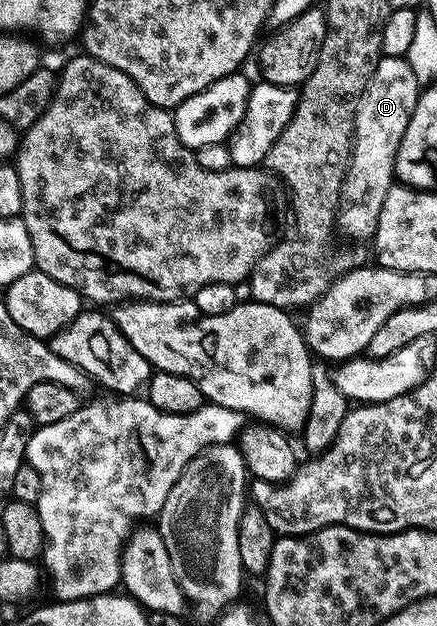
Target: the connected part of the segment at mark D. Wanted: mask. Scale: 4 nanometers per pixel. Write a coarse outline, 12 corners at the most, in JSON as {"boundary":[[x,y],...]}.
{"boundary":[[384,56],[358,102],[338,205],[351,239],[373,239],[419,93]]}

